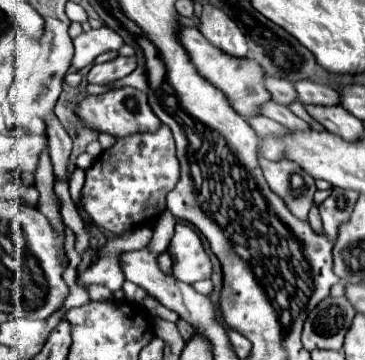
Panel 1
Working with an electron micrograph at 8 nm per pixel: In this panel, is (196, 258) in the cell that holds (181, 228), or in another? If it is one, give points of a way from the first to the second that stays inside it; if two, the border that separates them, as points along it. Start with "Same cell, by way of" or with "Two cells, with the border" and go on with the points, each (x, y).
Same cell, by way of (185, 251)

